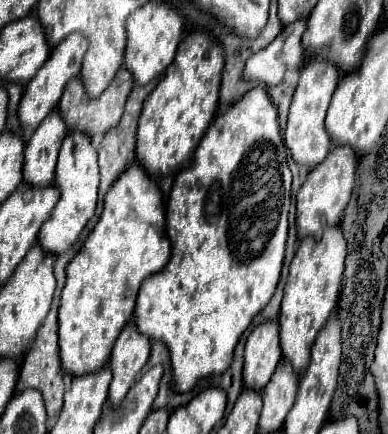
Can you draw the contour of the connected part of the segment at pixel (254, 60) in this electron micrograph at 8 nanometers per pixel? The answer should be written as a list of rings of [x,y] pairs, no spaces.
[[[294,21],[282,29],[282,33],[264,49],[254,53],[242,71],[242,81],[262,81],[266,85],[278,85],[286,71],[298,69],[304,63],[302,35],[306,21]]]

